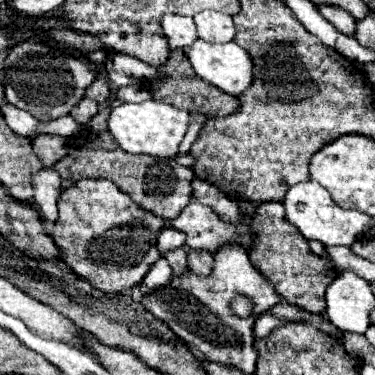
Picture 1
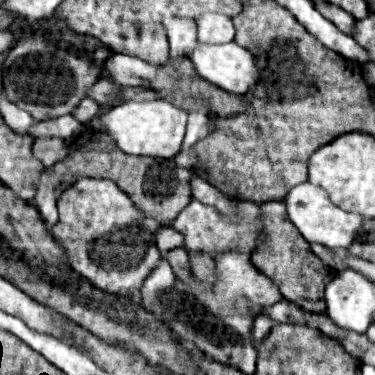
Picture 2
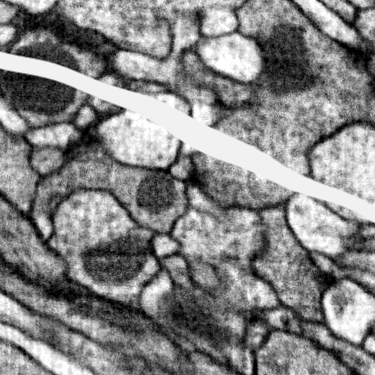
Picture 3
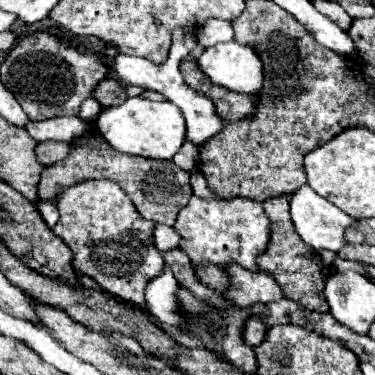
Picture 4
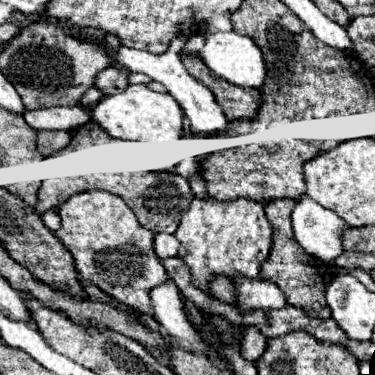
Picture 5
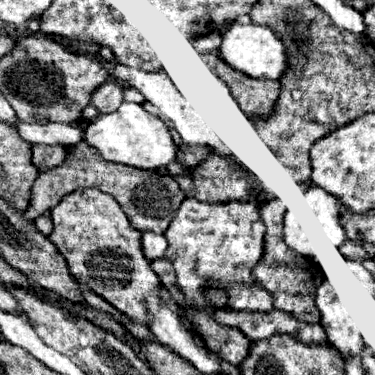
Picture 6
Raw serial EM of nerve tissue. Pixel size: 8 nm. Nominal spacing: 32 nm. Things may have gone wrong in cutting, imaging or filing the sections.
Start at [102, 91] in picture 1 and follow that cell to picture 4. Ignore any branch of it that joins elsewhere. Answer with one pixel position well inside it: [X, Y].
[110, 93]

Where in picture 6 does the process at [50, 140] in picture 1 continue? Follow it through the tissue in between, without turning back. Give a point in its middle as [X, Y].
[44, 157]

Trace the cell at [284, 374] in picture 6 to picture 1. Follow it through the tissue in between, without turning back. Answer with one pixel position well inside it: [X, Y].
[300, 365]

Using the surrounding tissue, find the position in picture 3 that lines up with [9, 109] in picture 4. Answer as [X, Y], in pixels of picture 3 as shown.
[7, 115]

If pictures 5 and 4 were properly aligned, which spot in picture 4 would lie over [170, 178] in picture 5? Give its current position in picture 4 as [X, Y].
[169, 168]

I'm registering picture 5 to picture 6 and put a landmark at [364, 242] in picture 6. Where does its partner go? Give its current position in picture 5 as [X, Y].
[359, 254]

